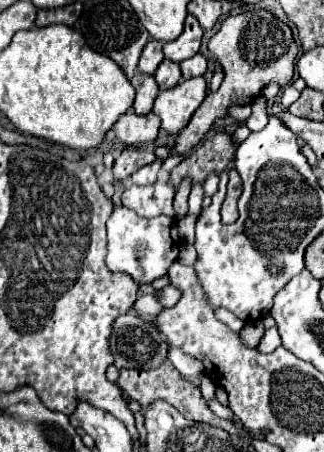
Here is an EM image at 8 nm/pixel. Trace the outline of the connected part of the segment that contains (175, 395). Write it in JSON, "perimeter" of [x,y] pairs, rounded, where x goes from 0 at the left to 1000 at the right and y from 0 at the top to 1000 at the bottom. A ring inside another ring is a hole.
{"perimeter":[[[506,796],[500,810],[488,814],[469,814],[469,819],[370,819],[370,841],[364,841],[364,854],[377,858],[377,867],[420,885],[432,898],[457,898],[469,894],[475,885],[512,885],[519,894],[531,894],[568,925],[580,929],[599,929],[599,934],[630,934],[630,938],[648,938],[648,942],[667,942],[667,947],[685,947],[698,951],[704,960],[716,965],[741,965],[741,951],[728,947],[728,938],[716,929],[685,929],[685,925],[667,925],[648,903],[636,898],[623,872],[617,872],[617,858],[605,850],[593,850],[586,841],[562,836],[556,823],[519,801]]]}

